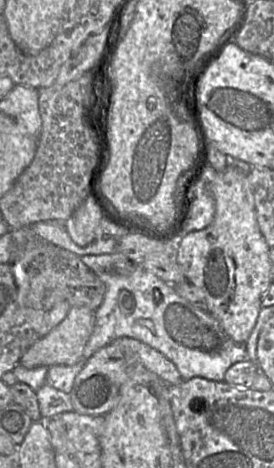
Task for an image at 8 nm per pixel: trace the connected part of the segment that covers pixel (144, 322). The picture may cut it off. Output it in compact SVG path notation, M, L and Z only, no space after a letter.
M114 252L85 255L82 260L105 283L104 300L95 311L94 331L82 359L70 366L50 366L45 378L46 385L70 394L77 375L87 361L99 349L121 337L137 339L161 352L176 365L184 380L201 377L224 381L232 365L248 358L246 343L233 341L204 303L192 303L183 298L172 284L161 280L143 266L136 265L127 256Z

